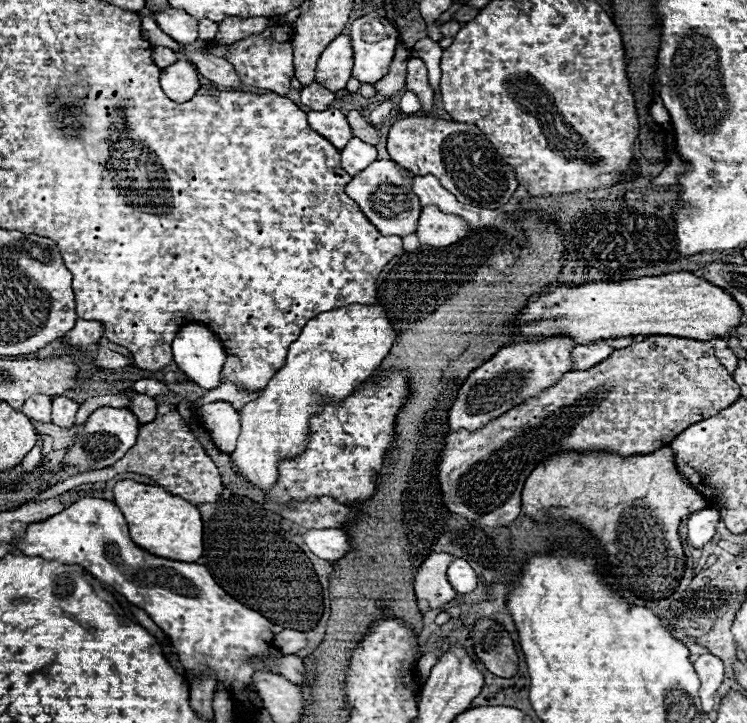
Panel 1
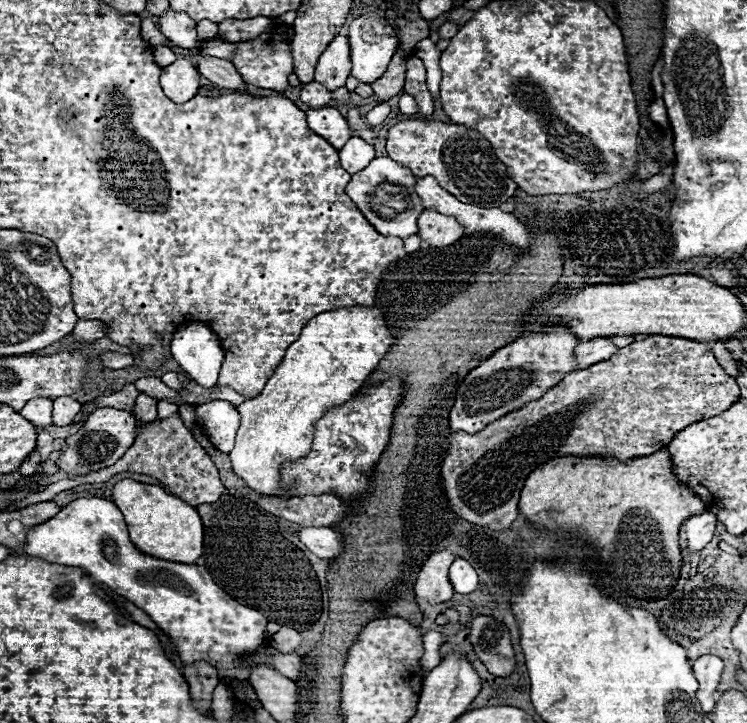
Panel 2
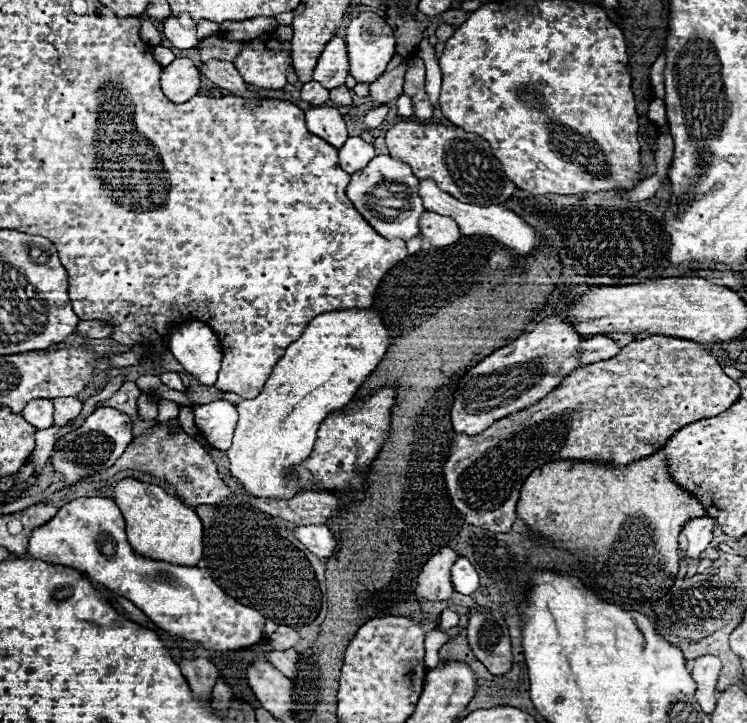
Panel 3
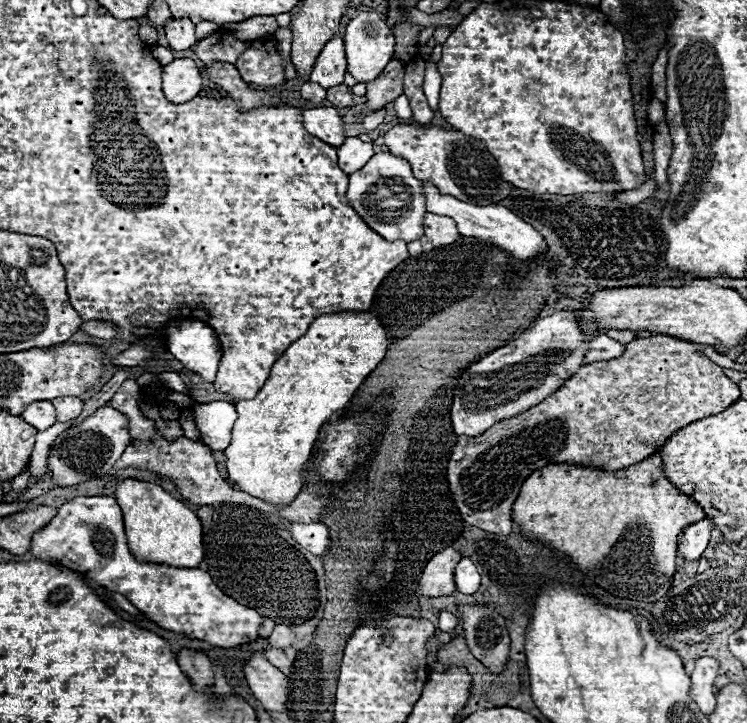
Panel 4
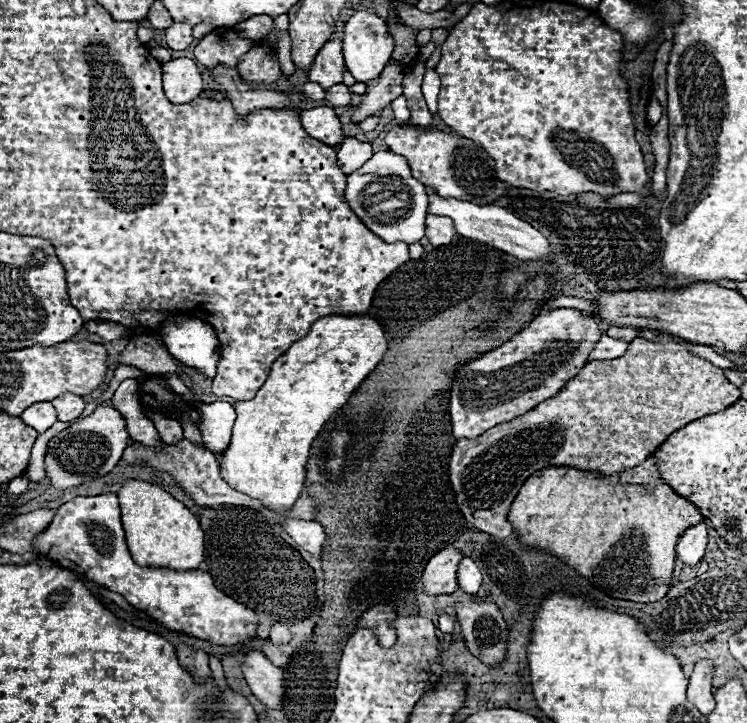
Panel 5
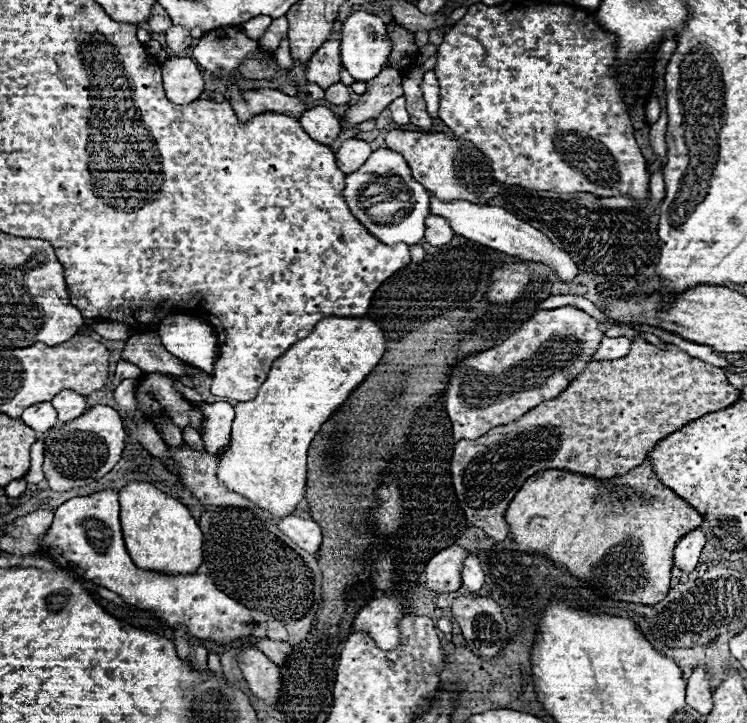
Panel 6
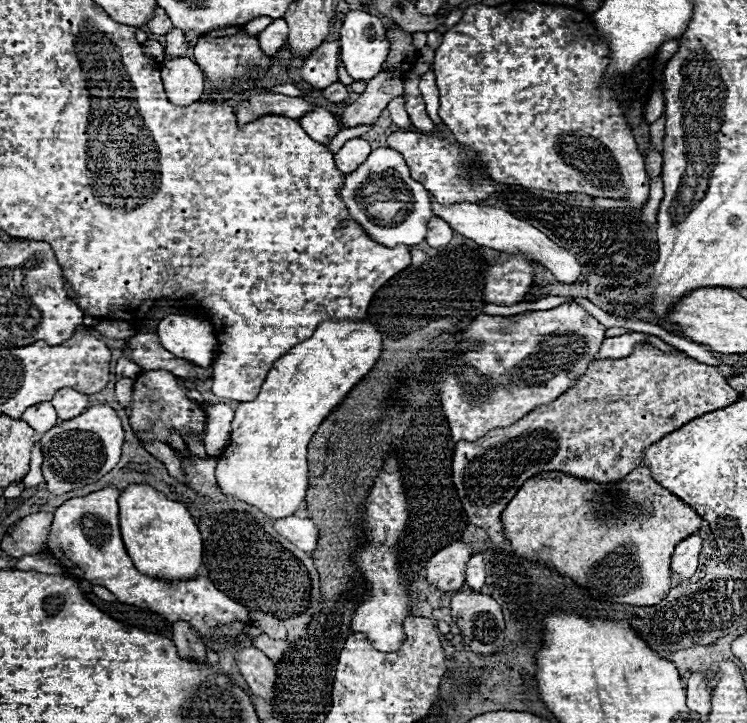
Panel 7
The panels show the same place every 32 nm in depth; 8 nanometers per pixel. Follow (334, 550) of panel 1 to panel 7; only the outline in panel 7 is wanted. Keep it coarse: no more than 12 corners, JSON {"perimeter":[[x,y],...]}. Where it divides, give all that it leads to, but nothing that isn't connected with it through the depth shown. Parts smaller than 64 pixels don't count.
{"perimeter":[[278,518],[274,528],[304,552],[316,548],[318,530],[310,518]]}

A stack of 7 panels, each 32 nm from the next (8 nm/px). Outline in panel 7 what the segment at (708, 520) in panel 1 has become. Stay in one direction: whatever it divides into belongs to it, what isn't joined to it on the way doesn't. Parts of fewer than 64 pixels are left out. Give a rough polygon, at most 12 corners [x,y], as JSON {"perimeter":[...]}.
{"perimeter":[[684,538],[672,556],[670,570],[690,580],[698,568],[702,538]]}

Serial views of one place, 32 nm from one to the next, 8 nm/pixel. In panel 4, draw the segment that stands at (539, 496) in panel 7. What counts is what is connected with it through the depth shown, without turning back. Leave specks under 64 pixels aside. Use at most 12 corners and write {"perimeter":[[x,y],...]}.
{"perimeter":[[658,454],[550,464],[512,508],[526,540],[612,596],[658,602],[704,518]]}

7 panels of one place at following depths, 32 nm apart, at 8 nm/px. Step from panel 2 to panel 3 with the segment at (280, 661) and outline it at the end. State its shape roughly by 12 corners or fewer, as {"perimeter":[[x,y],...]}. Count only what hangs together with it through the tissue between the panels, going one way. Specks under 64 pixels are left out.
{"perimeter":[[272,650],[268,662],[288,678],[296,676],[298,654],[290,650]]}

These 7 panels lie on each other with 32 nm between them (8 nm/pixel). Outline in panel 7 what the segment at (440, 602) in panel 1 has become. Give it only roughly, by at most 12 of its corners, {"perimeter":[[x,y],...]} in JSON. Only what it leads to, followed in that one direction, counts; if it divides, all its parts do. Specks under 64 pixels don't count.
{"perimeter":[[454,542],[426,564],[432,586],[456,592],[466,582],[472,546]]}

